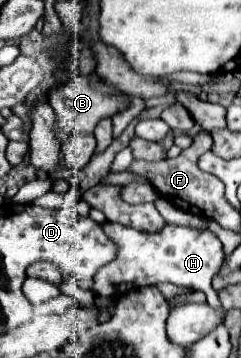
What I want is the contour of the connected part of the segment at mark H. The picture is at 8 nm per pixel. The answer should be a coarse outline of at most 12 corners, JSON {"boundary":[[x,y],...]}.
{"boundary":[[102,225],[118,251],[98,297],[155,286],[167,298],[212,288],[224,251],[210,231]]}

